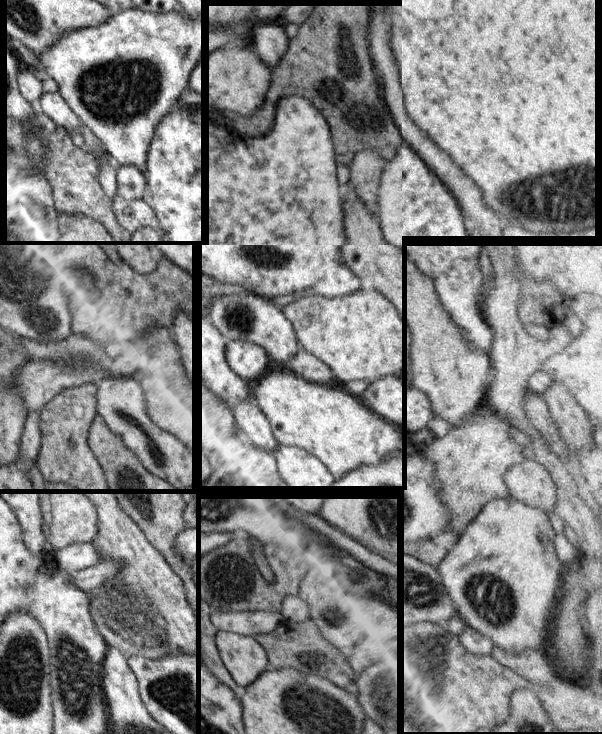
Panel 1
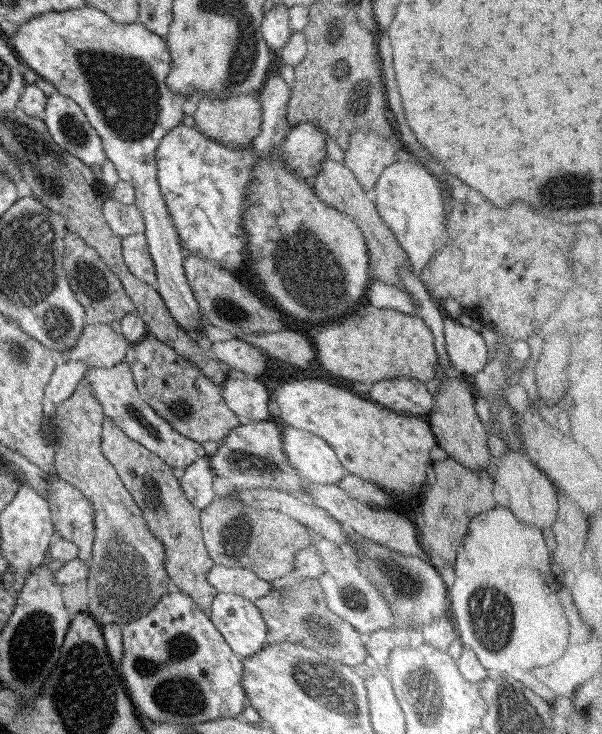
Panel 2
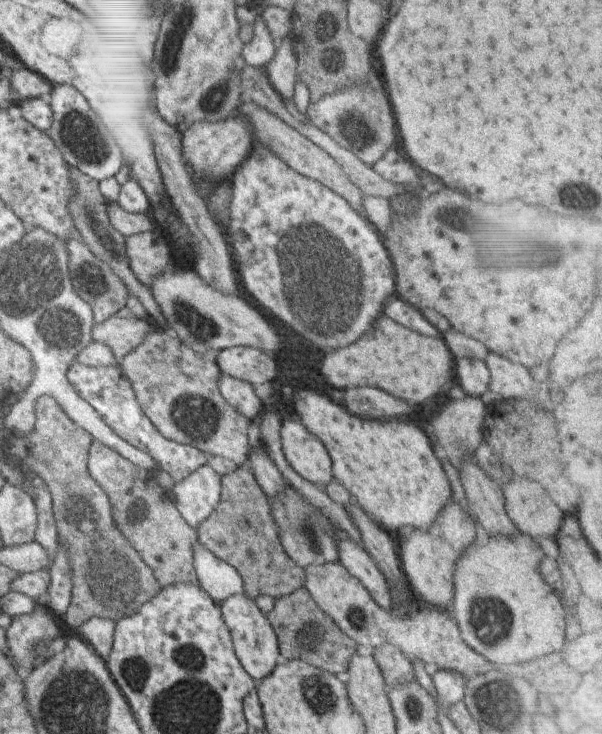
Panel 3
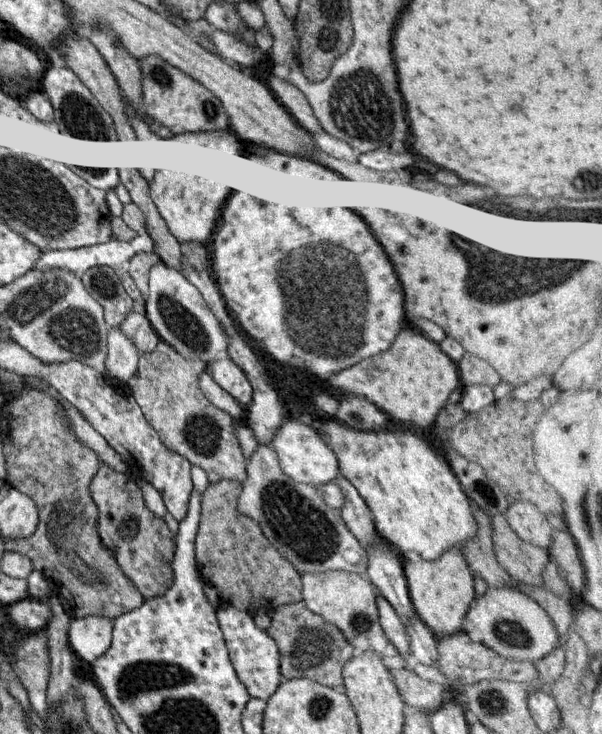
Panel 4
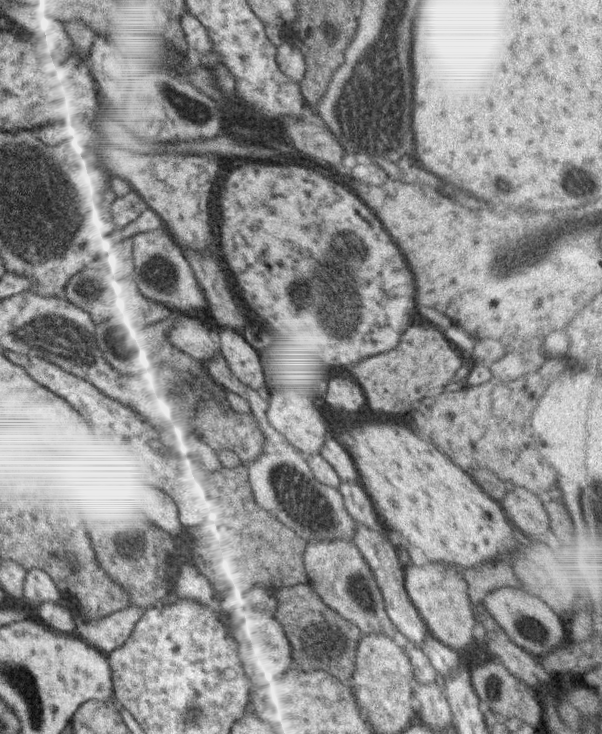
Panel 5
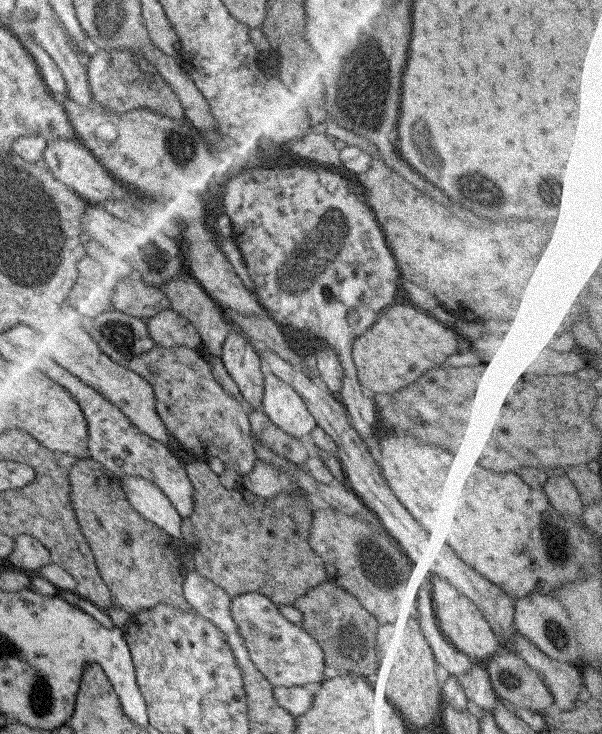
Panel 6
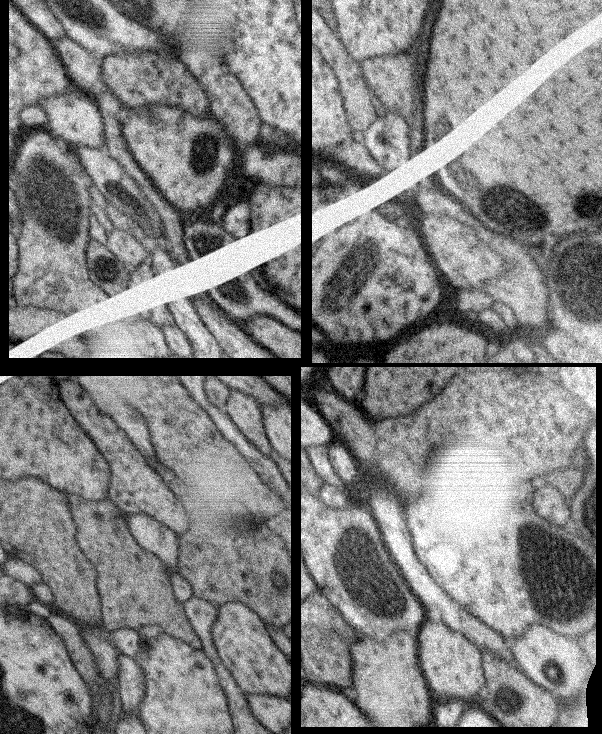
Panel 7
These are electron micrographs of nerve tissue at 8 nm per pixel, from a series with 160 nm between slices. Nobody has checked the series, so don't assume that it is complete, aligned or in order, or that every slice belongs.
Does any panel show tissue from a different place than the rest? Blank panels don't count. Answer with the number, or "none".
none

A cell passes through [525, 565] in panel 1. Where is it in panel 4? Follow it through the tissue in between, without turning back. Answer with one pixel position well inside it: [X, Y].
[510, 622]

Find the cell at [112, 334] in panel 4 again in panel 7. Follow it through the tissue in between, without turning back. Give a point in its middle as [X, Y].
[147, 338]

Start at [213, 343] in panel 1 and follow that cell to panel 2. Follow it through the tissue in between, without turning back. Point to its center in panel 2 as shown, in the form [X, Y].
[114, 71]

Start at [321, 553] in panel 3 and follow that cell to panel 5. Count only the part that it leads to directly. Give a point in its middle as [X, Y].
[279, 478]

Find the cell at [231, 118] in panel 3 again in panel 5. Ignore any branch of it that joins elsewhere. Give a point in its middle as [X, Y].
[178, 185]

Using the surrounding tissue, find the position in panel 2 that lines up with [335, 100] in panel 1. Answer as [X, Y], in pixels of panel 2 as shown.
[334, 110]

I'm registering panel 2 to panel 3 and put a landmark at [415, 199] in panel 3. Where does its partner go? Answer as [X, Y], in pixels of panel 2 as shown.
[419, 197]

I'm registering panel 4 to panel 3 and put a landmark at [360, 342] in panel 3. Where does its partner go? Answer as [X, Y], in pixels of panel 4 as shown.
[359, 353]

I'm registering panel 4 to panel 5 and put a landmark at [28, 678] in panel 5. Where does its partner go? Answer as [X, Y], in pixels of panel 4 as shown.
[17, 666]

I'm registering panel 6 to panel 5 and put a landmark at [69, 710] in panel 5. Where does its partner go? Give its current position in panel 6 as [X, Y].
[77, 685]

